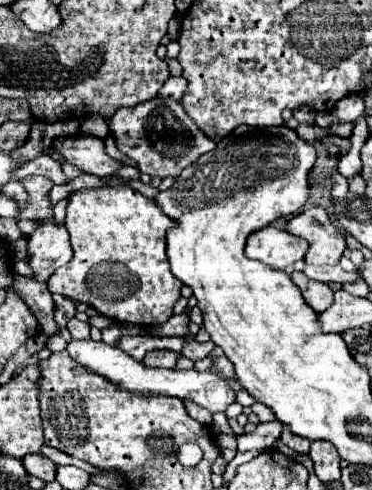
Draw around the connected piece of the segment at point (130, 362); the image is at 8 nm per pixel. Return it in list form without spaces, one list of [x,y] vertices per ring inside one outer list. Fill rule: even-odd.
[[[70,339],[66,343],[66,351],[68,355],[80,363],[84,369],[90,369],[96,375],[106,377],[108,381],[112,381],[114,385],[130,391],[130,393],[138,393],[138,395],[172,395],[172,397],[182,397],[182,399],[192,399],[194,403],[206,407],[210,413],[224,413],[226,407],[236,399],[234,391],[228,387],[228,383],[212,373],[212,371],[180,371],[180,369],[156,369],[156,367],[148,367],[136,359],[132,359],[128,353],[124,353],[118,347],[106,345],[104,341],[92,341],[92,339]]]

